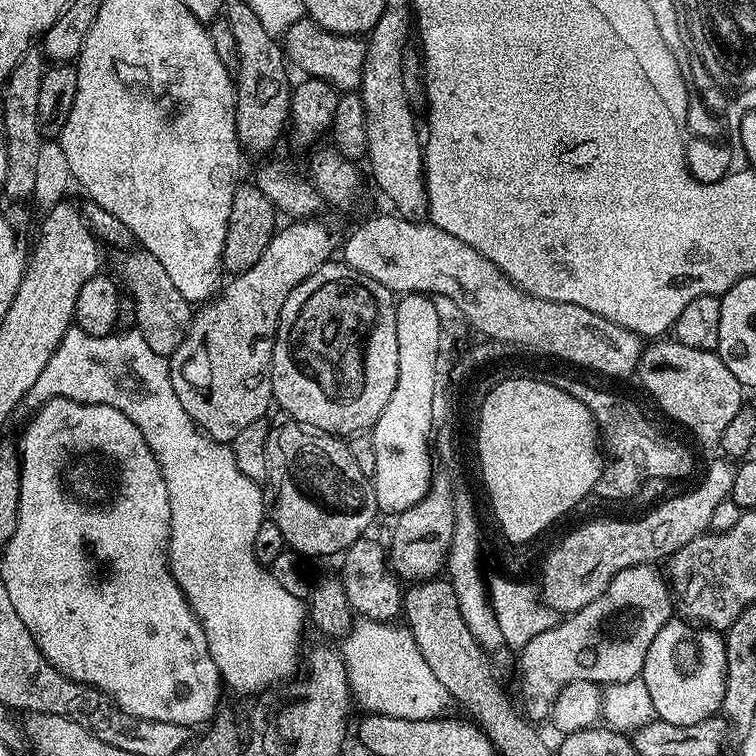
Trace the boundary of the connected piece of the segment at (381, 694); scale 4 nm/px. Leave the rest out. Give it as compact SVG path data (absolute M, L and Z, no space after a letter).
M361 619L353 623L343 637L342 655L344 665L348 671L348 686L352 699L357 705L364 707L365 713L389 715L402 719L434 719L444 711L443 708L450 704L450 697L446 686L430 674L430 665L418 650L418 642L414 642L412 632L400 622L385 622L383 620Z

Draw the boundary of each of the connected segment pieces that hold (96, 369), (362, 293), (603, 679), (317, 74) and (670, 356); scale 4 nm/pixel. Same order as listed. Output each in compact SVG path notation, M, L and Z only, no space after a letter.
M73 326L62 338L50 362L46 362L46 370L38 374L38 382L30 386L24 396L24 404L35 410L53 396L65 396L83 404L114 406L114 410L122 410L122 414L126 414L126 418L142 430L142 438L146 438L146 446L150 446L170 494L168 565L172 567L172 577L178 582L206 634L210 658L214 658L214 666L218 666L221 681L236 692L251 694L259 694L287 681L297 671L296 659L302 656L300 639L304 636L304 624L306 628L305 601L282 590L271 567L260 564L258 558L254 558L254 537L258 526L262 526L266 519L266 496L264 500L260 493L261 485L238 470L231 447L205 436L190 414L182 410L182 402L178 402L178 394L174 394L174 386L170 382L168 360L154 354L154 350L146 346L146 338L135 330L124 330L110 336L91 336Z
M343 262L323 264L306 282L302 282L286 298L286 306L282 306L280 325L276 331L276 341L272 351L272 398L277 405L281 404L289 412L295 423L308 430L315 430L337 438L347 438L364 434L378 422L378 414L386 410L386 402L390 402L390 394L394 394L394 382L398 382L398 330L396 329L396 300L394 294L386 286L374 282L366 274L354 270Z
M655 563L639 564L614 574L610 586L597 600L561 619L519 649L518 704L529 721L547 721L558 694L568 684L581 680L607 686L630 682L643 673L646 650L650 650L654 634L674 616L670 585L665 573L656 568L659 567Z
M301 18L294 22L294 26L290 26L290 30L284 32L282 47L287 63L293 69L301 68L305 77L322 78L341 94L359 89L367 48L367 43L361 37L339 36L318 26L313 20Z
M660 338L643 349L635 375L652 395L652 400L672 420L677 420L688 432L693 432L704 444L719 445L722 430L734 419L745 403L745 389L726 370L726 362L715 352L694 350L694 346L679 344L674 338Z

